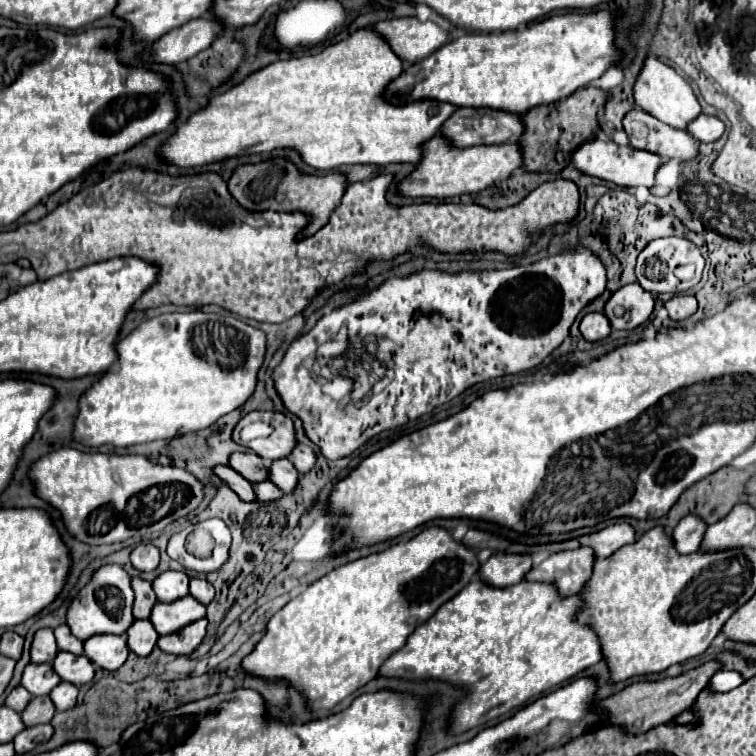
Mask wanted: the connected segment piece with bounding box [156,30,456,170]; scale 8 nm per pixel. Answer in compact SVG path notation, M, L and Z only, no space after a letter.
M358 30L354 34L350 34L346 40L336 42L328 48L324 48L322 52L314 54L314 56L302 56L302 58L292 58L292 60L280 60L274 62L250 76L246 76L240 84L232 86L230 90L214 96L204 108L200 108L198 112L194 112L184 124L180 124L160 146L158 146L158 156L162 162L178 166L178 168L196 168L196 166L206 166L210 162L222 162L226 158L234 158L234 156L242 156L242 154L262 154L262 152L272 152L276 148L292 148L300 154L300 158L304 160L304 164L316 168L316 170L336 170L340 166L352 166L352 164L376 164L376 166L388 166L388 164L402 164L402 162L418 162L420 160L420 144L426 142L428 138L436 136L436 130L440 130L440 126L444 124L444 120L450 118L450 114L456 110L456 106L448 106L446 102L432 102L432 100L424 100L424 102L414 102L414 104L400 104L394 106L390 102L384 100L384 86L388 82L392 82L394 78L398 78L404 70L404 62L400 58L396 58L396 54L392 54L392 50L388 48L388 44L380 38L380 34L374 34L372 30Z

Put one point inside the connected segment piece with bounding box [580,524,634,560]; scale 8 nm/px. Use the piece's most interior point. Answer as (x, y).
(604, 543)

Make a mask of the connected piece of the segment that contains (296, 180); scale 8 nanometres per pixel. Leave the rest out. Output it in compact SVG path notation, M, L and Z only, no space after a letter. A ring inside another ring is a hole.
M284 158L260 162L260 164L246 164L234 170L232 178L228 180L228 190L234 200L252 212L262 210L276 210L276 212L302 212L308 216L308 226L296 236L296 240L308 238L316 234L330 218L332 210L340 204L340 198L346 190L346 178L340 174L328 176L304 176L296 170L296 166ZM254 180L260 180L260 188L252 186Z

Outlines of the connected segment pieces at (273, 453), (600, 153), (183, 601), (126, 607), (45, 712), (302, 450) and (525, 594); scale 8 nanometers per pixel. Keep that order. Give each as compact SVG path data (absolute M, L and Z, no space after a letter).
M250 412L250 414L246 414L240 420L240 424L234 428L232 440L240 444L242 442L240 440L240 430L244 428L244 424L254 422L256 418L262 418L262 420L270 422L274 426L274 432L268 438L258 438L258 440L252 440L252 442L244 442L244 446L254 450L264 462L288 458L292 446L296 446L296 438L294 438L292 420L286 414L282 414L282 412Z
M594 138L594 140L586 140L582 146L578 146L572 152L572 164L582 174L596 176L600 180L612 182L622 188L630 188L630 186L648 186L650 188L654 184L654 174L660 166L660 156L650 154L646 150L636 150L632 146L618 146L614 142L604 142L604 140Z
M188 594L170 604L156 602L150 614L150 622L154 624L158 634L172 634L180 630L180 626L188 626L188 622L204 618L204 610L206 606Z
M106 564L92 574L90 582L70 602L70 608L66 612L66 624L80 640L86 640L94 634L126 634L128 626L134 622L132 602L134 592L130 588L130 576L120 566Z
M40 696L40 698L32 698L32 700L28 702L26 710L22 712L22 722L24 722L26 726L48 724L54 714L56 714L56 708L54 708L50 696Z
M298 444L298 446L292 450L290 460L292 460L292 464L294 464L294 468L296 468L298 472L306 474L306 472L314 466L314 462L316 462L316 454L314 454L314 450L312 450L310 446L306 446L306 444Z
M472 580L406 638L406 644L380 666L378 676L406 682L430 678L468 686L464 698L450 712L448 734L458 736L524 706L530 698L600 662L596 634L584 618L574 618L580 602L578 594L560 598L550 584L522 580L508 588L492 588Z

